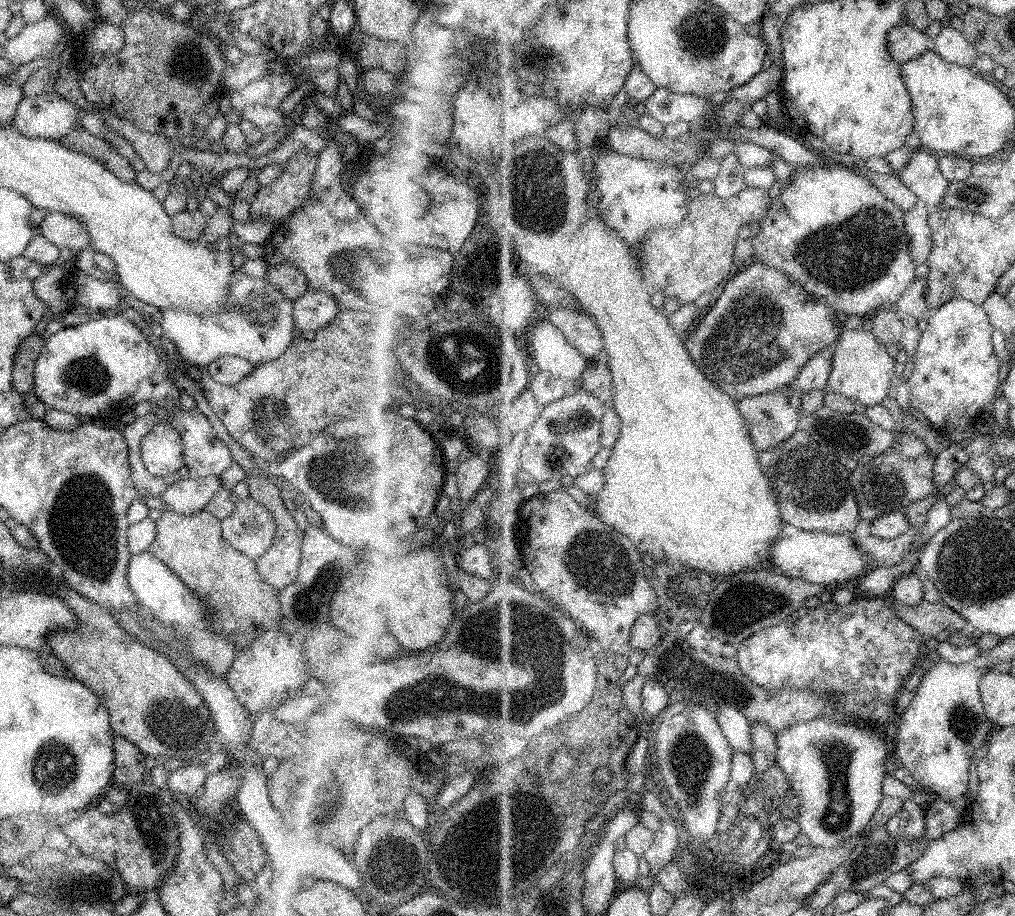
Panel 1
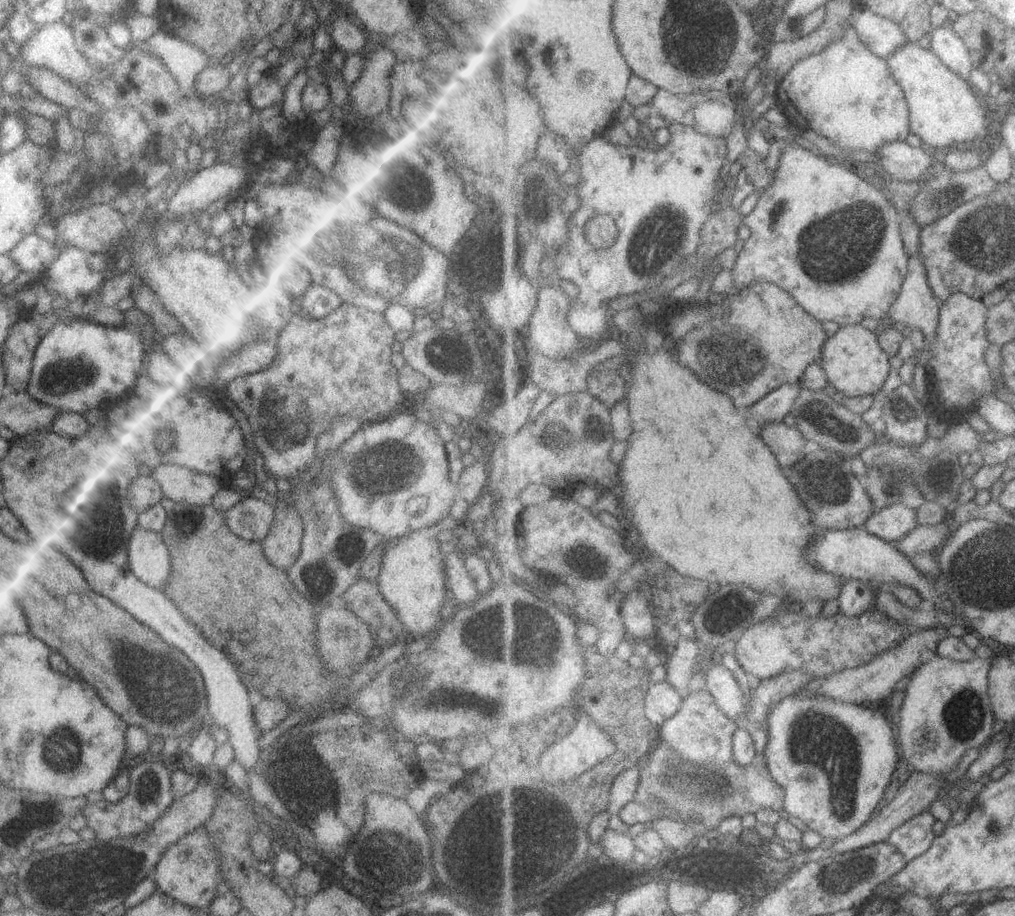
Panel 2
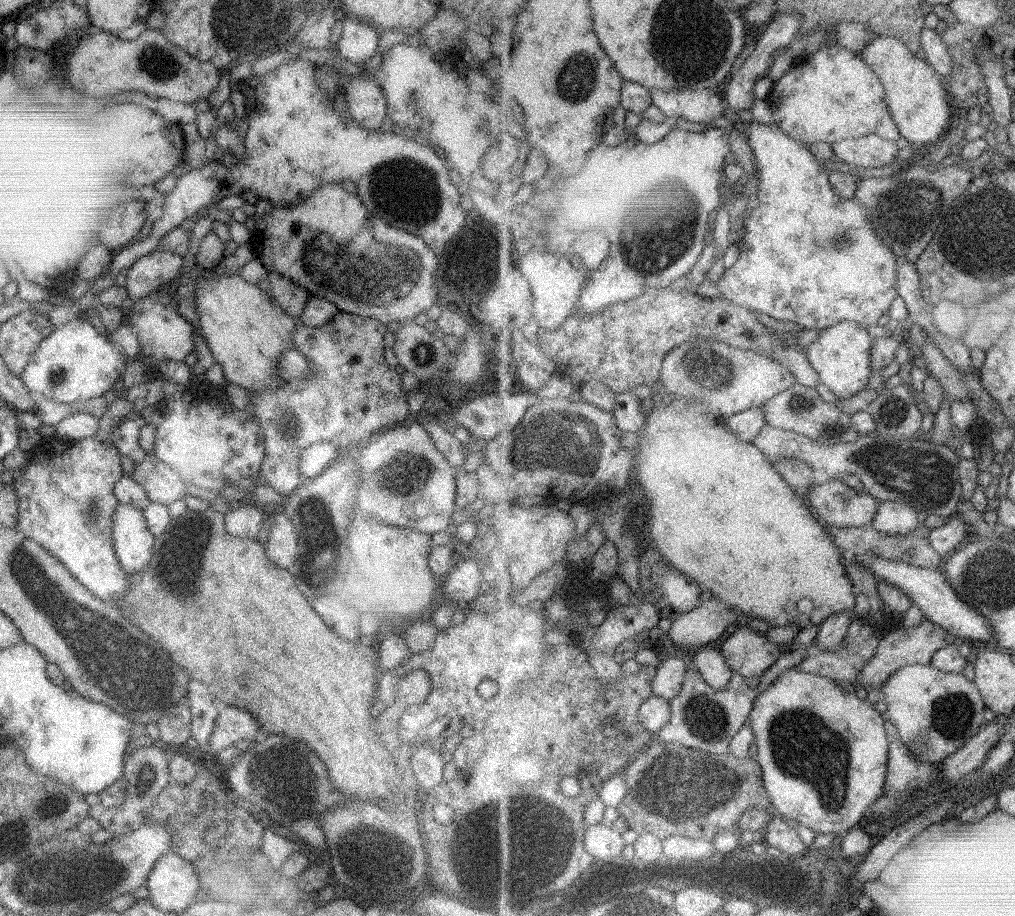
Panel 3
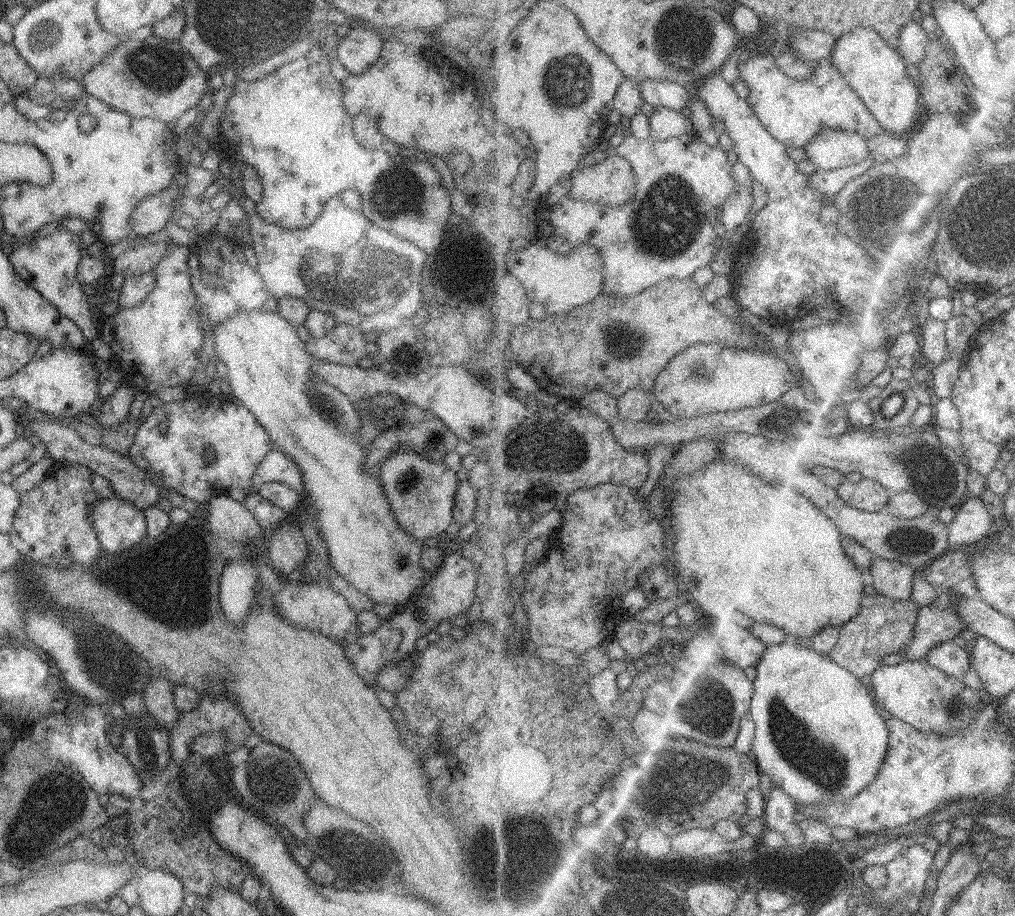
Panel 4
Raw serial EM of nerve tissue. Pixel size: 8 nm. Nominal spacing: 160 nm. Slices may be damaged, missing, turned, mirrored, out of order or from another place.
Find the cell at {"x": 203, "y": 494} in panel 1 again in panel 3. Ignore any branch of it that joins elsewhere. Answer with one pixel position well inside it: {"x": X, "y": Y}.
{"x": 162, "y": 486}

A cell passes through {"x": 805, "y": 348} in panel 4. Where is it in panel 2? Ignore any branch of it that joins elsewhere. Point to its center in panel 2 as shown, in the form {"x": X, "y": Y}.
{"x": 857, "y": 366}

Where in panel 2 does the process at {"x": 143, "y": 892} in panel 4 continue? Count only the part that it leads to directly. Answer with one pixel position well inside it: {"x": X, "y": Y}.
{"x": 188, "y": 871}

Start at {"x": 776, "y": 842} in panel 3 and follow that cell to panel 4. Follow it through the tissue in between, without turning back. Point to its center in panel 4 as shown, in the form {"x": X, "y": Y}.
{"x": 780, "y": 815}

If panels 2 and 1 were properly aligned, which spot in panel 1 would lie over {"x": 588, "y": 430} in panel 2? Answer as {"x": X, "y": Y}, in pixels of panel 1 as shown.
{"x": 585, "y": 428}

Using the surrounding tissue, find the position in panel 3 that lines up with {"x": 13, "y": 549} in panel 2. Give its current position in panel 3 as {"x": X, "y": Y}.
{"x": 15, "y": 542}

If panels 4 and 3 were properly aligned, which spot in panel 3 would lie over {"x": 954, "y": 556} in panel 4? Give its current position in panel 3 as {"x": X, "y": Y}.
{"x": 950, "y": 563}

